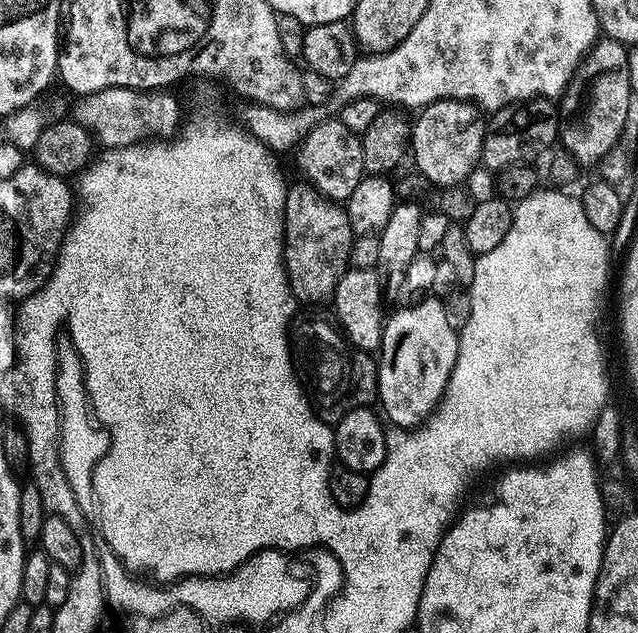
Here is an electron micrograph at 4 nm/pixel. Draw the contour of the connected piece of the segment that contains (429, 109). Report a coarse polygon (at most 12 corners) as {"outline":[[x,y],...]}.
{"outline":[[434,101],[412,125],[413,168],[458,187],[482,160],[487,118]]}

